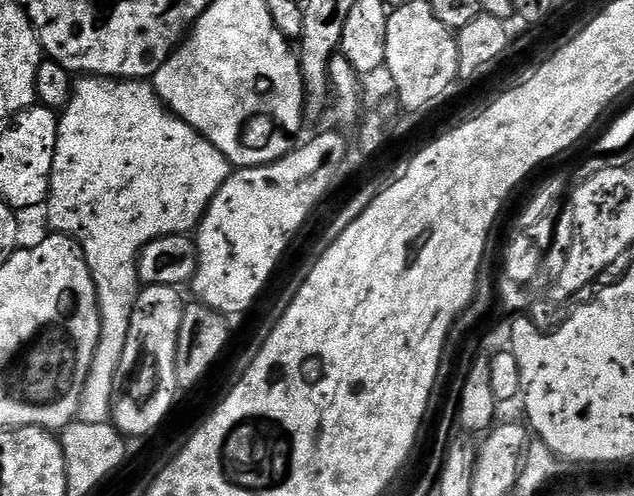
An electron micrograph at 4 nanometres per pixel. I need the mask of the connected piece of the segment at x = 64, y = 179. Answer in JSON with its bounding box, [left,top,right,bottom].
[45,75,233,423]

